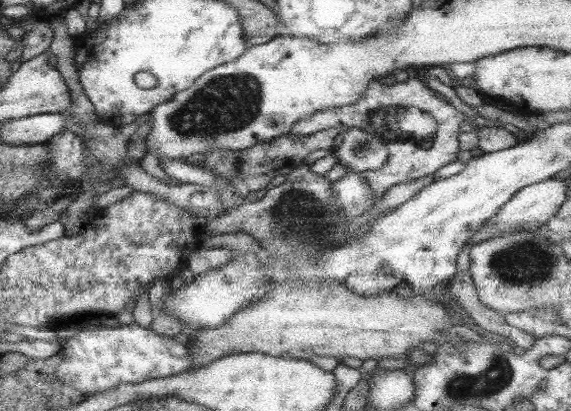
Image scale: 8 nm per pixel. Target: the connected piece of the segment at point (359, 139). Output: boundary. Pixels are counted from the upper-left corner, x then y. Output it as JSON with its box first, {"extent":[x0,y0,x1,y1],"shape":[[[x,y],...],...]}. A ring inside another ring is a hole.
{"extent":[333,128,388,173],"shape":[[[360,128],[344,132],[340,148],[333,149],[336,160],[357,173],[378,170],[388,161],[385,140],[380,135],[368,133]]]}

